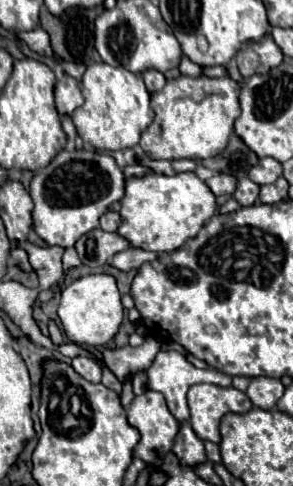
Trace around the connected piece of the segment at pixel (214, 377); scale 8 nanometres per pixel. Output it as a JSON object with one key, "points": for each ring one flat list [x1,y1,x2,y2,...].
{"points":[[169,350,169,352,159,352,157,358,153,360,151,368,147,370,147,376,149,376,149,382,147,386,151,390,157,390,165,396,167,400,167,406,171,410,171,414,179,420,179,422,187,422,189,420,189,406,187,406,187,390,193,386,193,384,199,384,199,382,209,382,209,384,217,384,217,386,231,386,231,376,219,372,219,370,213,370,213,368,195,368,191,362,185,360,183,354,175,352,175,350]]}

